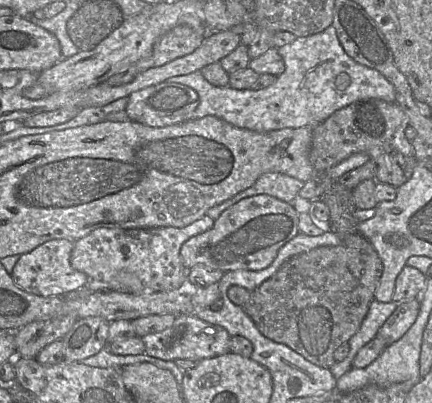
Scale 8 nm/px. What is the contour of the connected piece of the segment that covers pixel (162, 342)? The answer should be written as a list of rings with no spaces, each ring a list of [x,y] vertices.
[[[194,314],[178,315],[173,325],[161,332],[145,335],[142,341],[145,353],[162,360],[201,360],[223,355],[230,351],[230,334],[222,326],[203,321]]]

